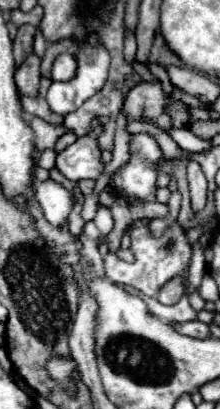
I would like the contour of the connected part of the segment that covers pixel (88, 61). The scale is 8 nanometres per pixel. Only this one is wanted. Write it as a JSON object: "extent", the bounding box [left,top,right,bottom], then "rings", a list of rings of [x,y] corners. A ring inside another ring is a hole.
{"extent":[47,35,111,115],"rings":[[[91,35],[91,39],[87,43],[79,43],[79,49],[75,51],[75,59],[77,59],[77,71],[73,75],[73,79],[69,81],[53,81],[49,91],[47,91],[47,101],[51,111],[59,113],[59,115],[67,115],[75,109],[79,109],[89,97],[93,97],[97,91],[103,89],[105,81],[107,81],[107,73],[109,73],[109,63],[111,63],[111,55],[109,51],[101,45],[97,35]]]}

